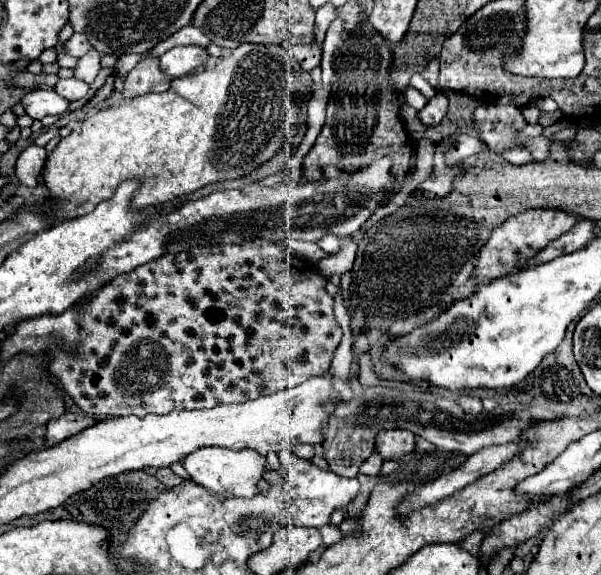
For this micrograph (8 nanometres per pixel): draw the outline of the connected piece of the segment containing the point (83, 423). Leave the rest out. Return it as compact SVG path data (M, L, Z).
M64 413L58 419L52 419L46 427L46 445L58 445L60 441L92 427L96 421L84 413Z

